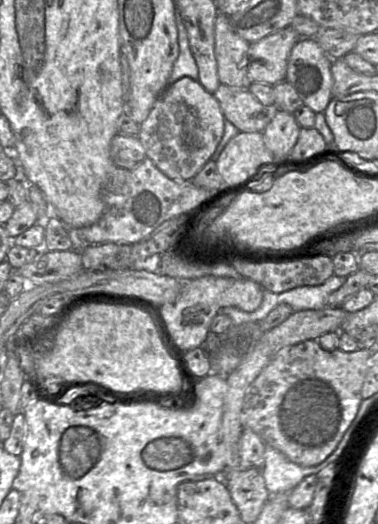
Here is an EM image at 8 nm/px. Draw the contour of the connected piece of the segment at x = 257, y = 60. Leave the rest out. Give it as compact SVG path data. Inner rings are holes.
M290 26L250 44L248 75L252 82L276 85L286 80L290 52L300 39Z

